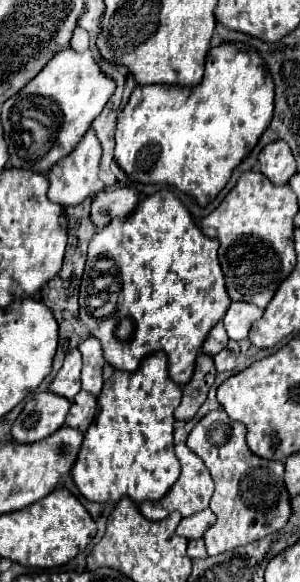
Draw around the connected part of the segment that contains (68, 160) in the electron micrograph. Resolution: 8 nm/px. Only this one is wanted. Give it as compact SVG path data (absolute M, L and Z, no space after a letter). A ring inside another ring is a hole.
M90 128L82 140L78 142L78 146L66 156L62 158L58 164L54 164L48 172L48 178L50 178L50 190L48 190L48 198L56 204L62 204L62 206L76 206L80 204L84 198L100 192L104 188L104 182L98 178L98 162L100 162L100 154L102 154L102 148L100 148L100 142L96 138L96 132Z

